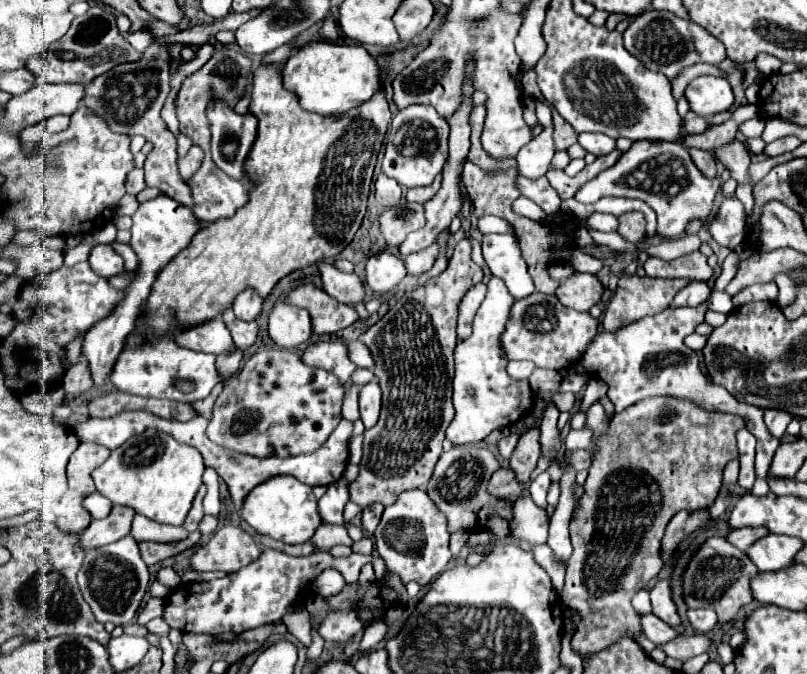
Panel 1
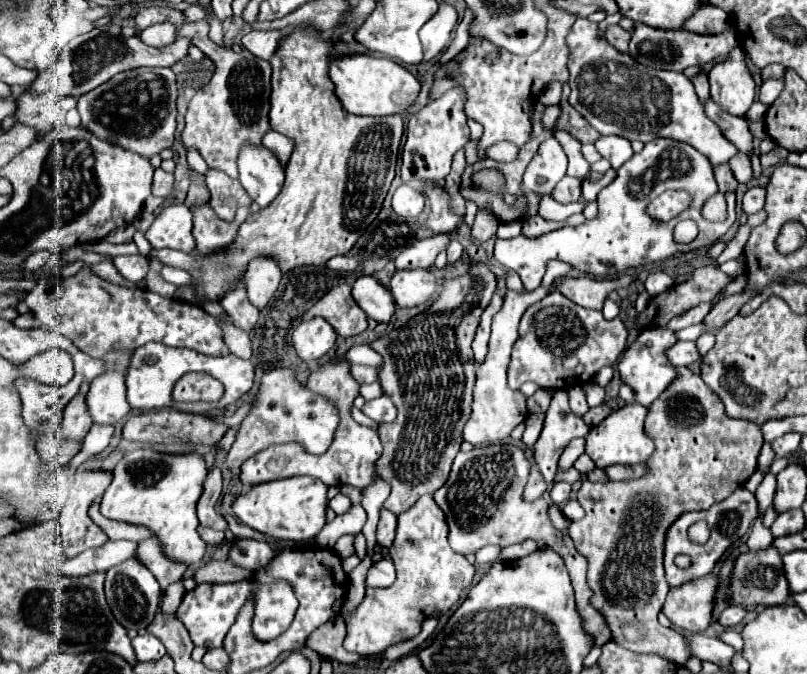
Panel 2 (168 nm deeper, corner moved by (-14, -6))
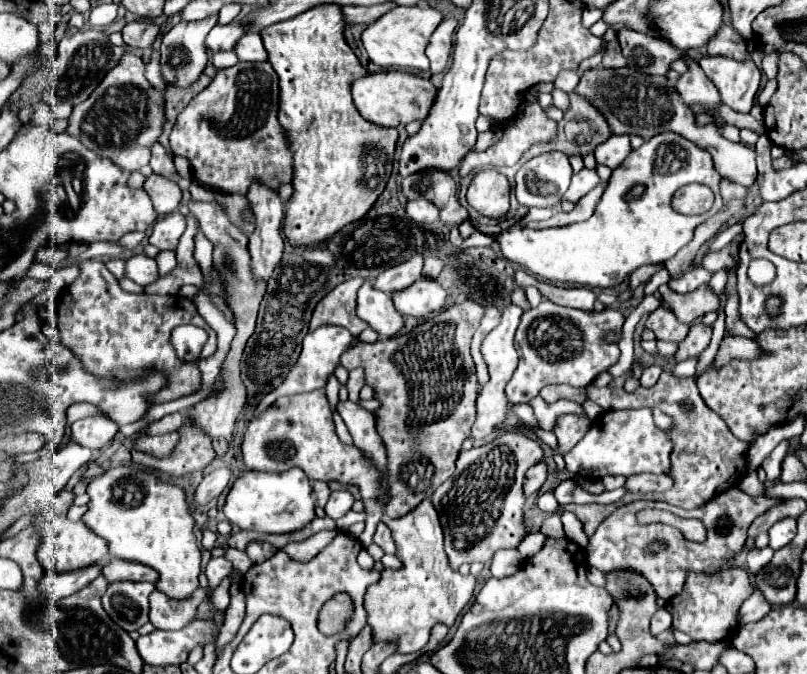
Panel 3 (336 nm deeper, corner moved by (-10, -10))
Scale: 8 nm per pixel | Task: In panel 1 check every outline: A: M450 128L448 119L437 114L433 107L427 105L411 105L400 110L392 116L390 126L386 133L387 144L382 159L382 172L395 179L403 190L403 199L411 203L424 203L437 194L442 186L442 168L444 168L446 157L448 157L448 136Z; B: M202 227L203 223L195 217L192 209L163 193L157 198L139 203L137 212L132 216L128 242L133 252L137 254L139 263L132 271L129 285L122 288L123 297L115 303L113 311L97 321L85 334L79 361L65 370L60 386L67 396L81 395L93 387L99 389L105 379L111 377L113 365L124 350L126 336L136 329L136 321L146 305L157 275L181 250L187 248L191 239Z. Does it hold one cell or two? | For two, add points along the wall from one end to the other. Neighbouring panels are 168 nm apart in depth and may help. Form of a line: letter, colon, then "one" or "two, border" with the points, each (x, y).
A: two, border (440, 174), (428, 185), (405, 190)
B: two, border (81, 353), (87, 360), (87, 367), (94, 386)

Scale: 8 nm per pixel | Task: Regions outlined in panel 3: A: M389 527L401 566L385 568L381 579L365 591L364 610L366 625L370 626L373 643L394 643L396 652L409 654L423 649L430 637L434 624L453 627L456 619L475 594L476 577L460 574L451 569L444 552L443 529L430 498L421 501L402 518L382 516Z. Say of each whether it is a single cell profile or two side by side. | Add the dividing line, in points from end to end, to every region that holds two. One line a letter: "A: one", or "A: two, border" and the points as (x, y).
A: one

